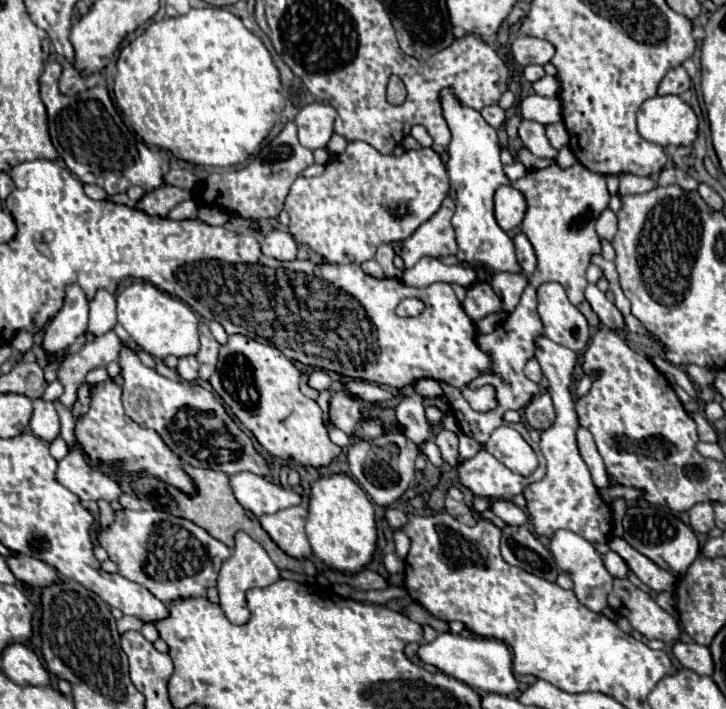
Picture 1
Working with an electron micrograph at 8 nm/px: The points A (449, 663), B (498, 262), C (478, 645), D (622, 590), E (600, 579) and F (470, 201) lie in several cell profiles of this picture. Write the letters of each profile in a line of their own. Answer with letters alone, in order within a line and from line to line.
A C
B F
D
E

